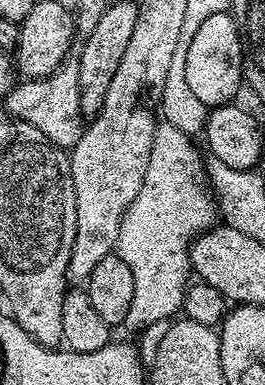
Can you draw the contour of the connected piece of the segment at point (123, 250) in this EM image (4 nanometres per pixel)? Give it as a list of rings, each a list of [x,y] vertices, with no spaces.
[[[165,122],[157,127],[150,150],[150,162],[146,166],[144,185],[142,190],[138,190],[134,202],[130,202],[120,223],[115,255],[120,256],[122,262],[130,266],[130,274],[134,274],[134,298],[130,301],[130,314],[126,314],[123,322],[125,329],[143,330],[171,321],[183,309],[184,289],[190,283],[188,250],[196,237],[217,223],[218,209],[216,198],[210,191],[206,160],[205,157],[200,157],[195,142],[191,135]]]

